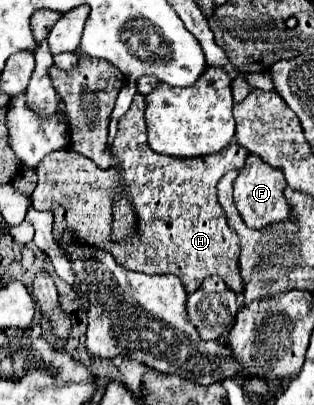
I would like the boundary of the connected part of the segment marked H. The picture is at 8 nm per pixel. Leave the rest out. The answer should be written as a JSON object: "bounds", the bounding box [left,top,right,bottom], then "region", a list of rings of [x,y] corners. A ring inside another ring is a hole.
{"bounds":[31,94,249,294],"region":[[[135,94],[129,112],[119,120],[113,144],[115,156],[121,160],[119,170],[99,170],[93,162],[73,150],[47,154],[35,168],[37,188],[31,196],[33,206],[53,213],[53,238],[56,242],[64,232],[71,232],[79,242],[115,256],[127,270],[179,276],[187,292],[195,292],[205,278],[217,274],[235,294],[241,294],[243,278],[239,276],[239,238],[227,226],[223,208],[219,208],[217,182],[225,172],[243,168],[249,152],[233,138],[231,144],[215,156],[161,156],[147,144],[143,110],[145,96]],[[119,190],[129,192],[139,218],[139,236],[127,244],[115,244],[109,238],[113,224],[111,198]]]}

